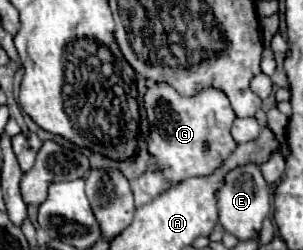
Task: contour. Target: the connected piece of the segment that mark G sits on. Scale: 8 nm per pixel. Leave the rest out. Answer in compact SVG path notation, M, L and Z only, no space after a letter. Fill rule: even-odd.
M168 84L148 86L144 96L144 110L152 130L148 150L158 162L168 164L168 170L152 170L138 178L138 186L152 198L182 182L184 178L212 174L236 148L236 142L230 136L230 124L236 114L230 108L228 98L216 88L206 88L204 92L186 98Z

